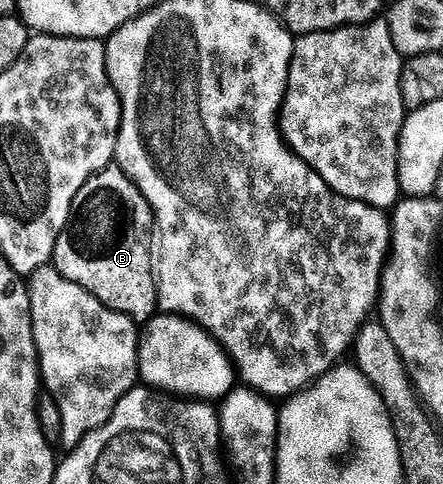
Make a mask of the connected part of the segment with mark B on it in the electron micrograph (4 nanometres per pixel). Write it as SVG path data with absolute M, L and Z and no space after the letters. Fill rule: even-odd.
M111 166L96 174L82 188L84 199L77 205L76 215L60 234L52 267L68 282L76 282L113 312L123 312L135 322L149 322L159 311L156 276L156 221L144 194L121 168Z

